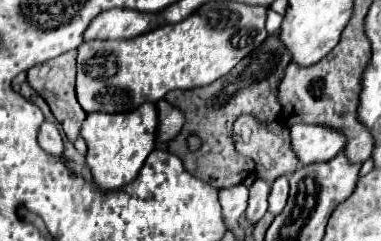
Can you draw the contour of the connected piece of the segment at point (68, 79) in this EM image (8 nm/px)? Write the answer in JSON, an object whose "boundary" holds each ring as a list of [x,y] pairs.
{"boundary":[[[73,49],[73,51],[67,51],[59,57],[55,57],[55,59],[49,59],[45,63],[31,67],[27,73],[29,85],[47,101],[47,105],[51,107],[51,113],[61,123],[61,127],[63,127],[63,131],[71,143],[75,143],[75,139],[79,137],[81,121],[85,119],[85,111],[81,109],[81,105],[75,99],[75,69],[77,69],[75,59],[77,59],[77,51]]]}

